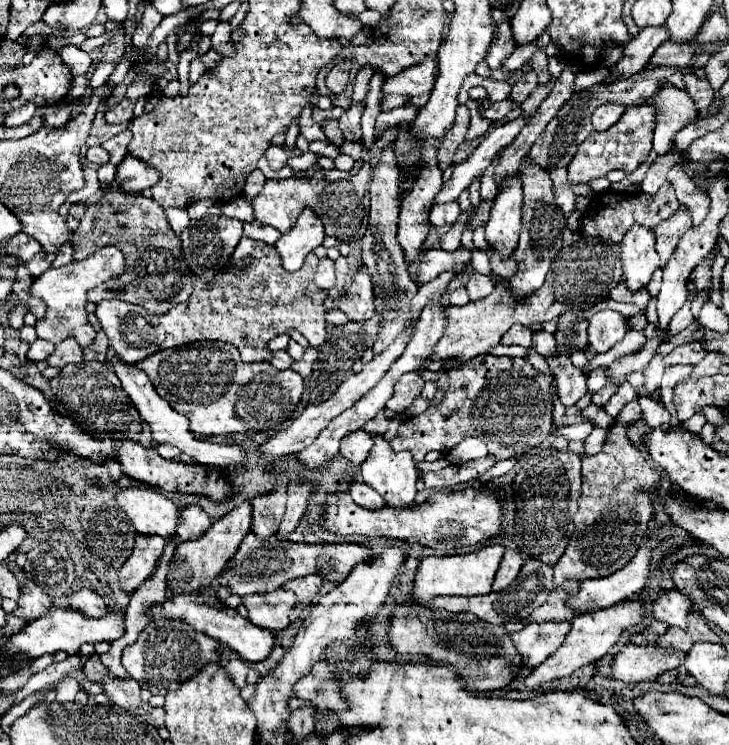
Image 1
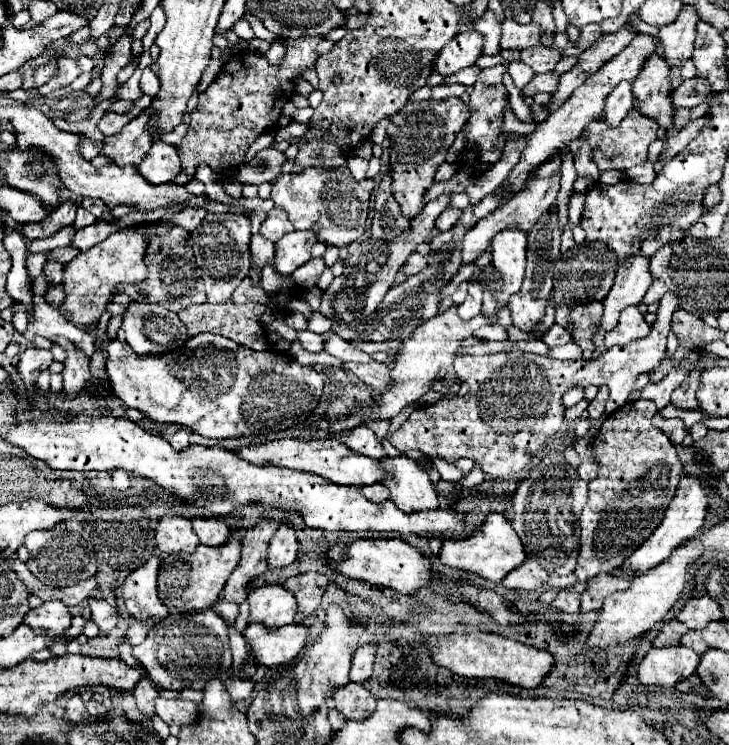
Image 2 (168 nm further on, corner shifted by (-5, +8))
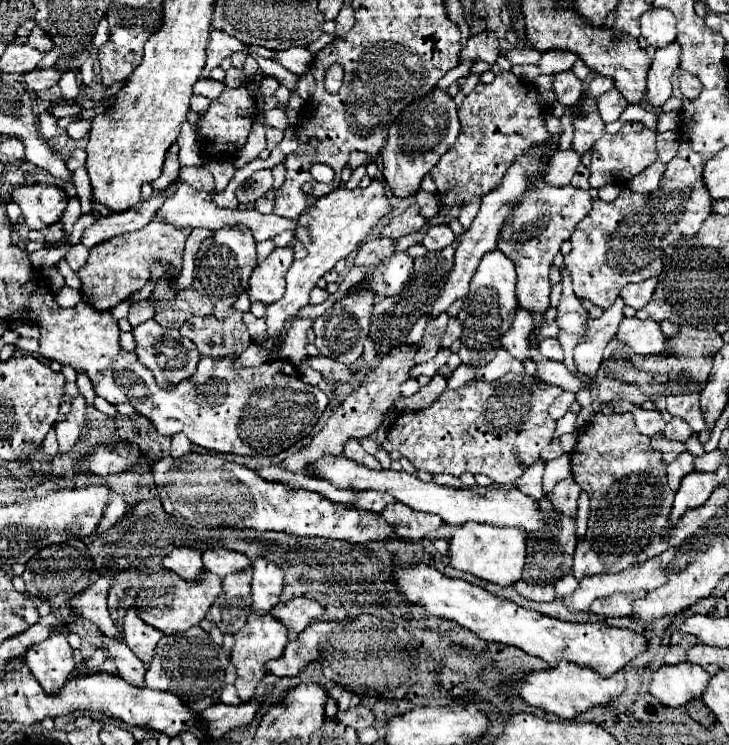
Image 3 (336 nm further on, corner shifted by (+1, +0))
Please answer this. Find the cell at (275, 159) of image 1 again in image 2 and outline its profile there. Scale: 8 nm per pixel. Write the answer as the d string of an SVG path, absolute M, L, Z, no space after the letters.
M266 148L266 150L260 150L250 162L242 164L240 170L236 170L234 178L240 182L248 182L248 184L272 182L280 174L284 162L286 162L284 152L276 148Z

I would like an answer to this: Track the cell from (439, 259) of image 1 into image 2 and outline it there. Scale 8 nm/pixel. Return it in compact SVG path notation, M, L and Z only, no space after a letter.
M424 242L424 244L420 244L412 254L410 254L410 258L406 260L406 264L404 264L404 272L410 276L410 274L418 274L420 270L424 270L424 266L428 266L428 254L430 254L430 244L428 242Z

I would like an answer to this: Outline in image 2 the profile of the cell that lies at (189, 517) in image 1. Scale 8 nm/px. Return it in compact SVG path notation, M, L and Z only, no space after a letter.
M192 518L192 528L202 544L220 546L228 538L228 526L218 522L218 518Z

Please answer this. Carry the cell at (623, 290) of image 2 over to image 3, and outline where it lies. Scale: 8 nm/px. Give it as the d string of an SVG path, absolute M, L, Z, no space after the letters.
M618 298L602 314L602 318L588 320L588 330L574 348L574 362L580 374L586 374L590 378L596 376L602 362L602 350L606 348L610 338L616 336L622 318L624 318L624 302L620 302Z

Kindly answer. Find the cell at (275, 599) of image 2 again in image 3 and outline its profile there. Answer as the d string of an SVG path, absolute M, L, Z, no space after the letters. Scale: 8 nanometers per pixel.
M250 614L248 616L248 622L246 626L234 636L236 638L236 644L234 644L234 650L232 650L232 664L236 666L238 670L238 678L236 678L236 690L238 690L238 696L242 702L248 702L256 696L256 688L258 684L262 682L262 678L268 674L266 672L266 662L268 660L276 660L282 656L286 644L288 644L288 636L286 636L286 630L282 626L282 622L278 622L276 618L270 618L270 614L266 616L256 616L256 614Z

